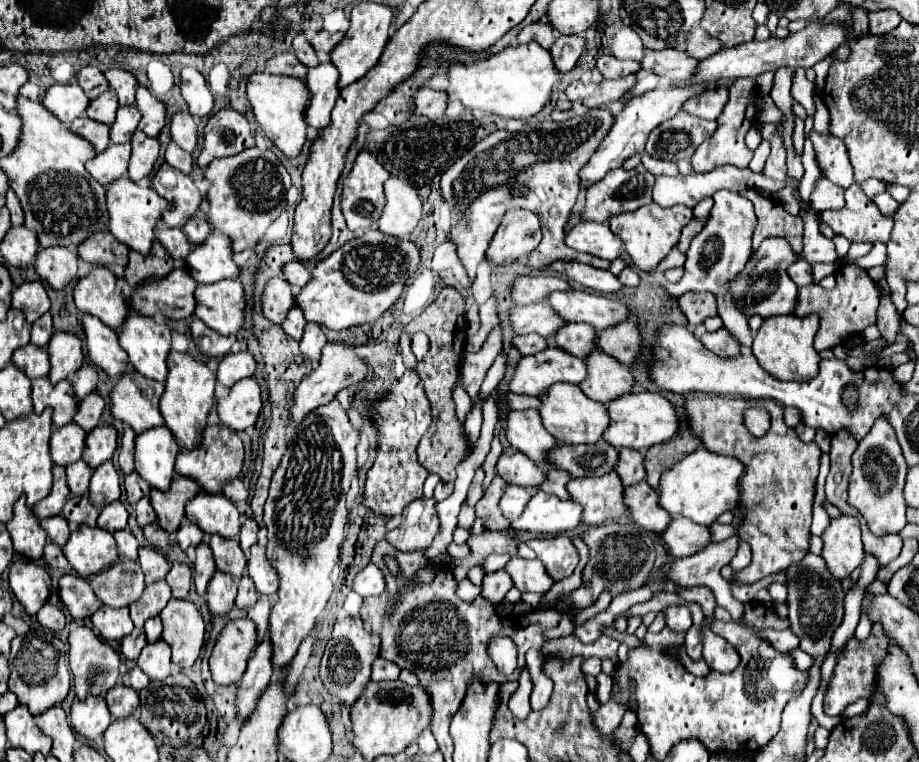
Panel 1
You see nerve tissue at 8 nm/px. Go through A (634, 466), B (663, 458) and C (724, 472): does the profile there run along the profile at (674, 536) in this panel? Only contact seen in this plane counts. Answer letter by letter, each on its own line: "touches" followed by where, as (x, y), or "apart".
A: apart
B: apart
C: touches (690, 520)

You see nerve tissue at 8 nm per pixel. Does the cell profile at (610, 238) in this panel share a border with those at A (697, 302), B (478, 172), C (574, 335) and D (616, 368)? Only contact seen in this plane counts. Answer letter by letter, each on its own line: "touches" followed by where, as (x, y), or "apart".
A: apart
B: touches (582, 251)
C: apart
D: apart

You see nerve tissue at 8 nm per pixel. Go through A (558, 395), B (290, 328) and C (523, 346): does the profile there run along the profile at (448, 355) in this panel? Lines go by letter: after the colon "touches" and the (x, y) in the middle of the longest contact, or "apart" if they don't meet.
A: apart
B: apart
C: apart

